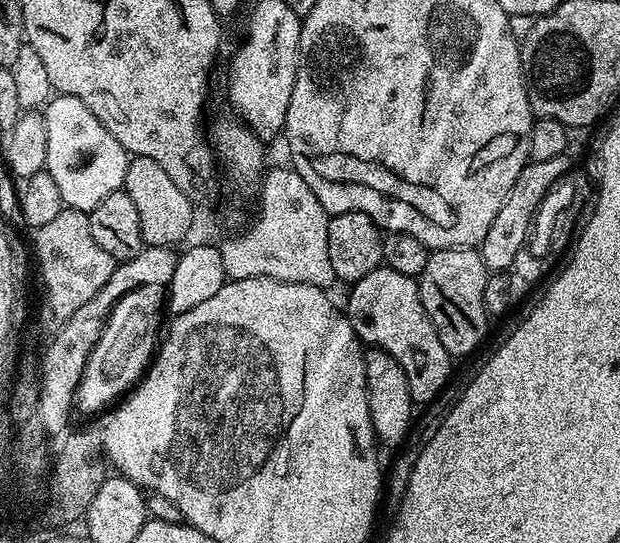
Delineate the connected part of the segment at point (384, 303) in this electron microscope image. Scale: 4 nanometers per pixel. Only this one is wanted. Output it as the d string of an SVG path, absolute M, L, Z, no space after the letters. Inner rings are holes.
M380 265L376 269L372 269L372 273L357 279L349 291L350 296L346 299L344 314L349 319L352 329L358 334L359 340L371 348L388 352L398 362L400 369L404 369L404 377L408 377L408 389L415 404L429 405L433 403L451 382L450 363L452 363L452 356L444 349L428 313L420 301L417 278L404 273L396 273L396 269Z

